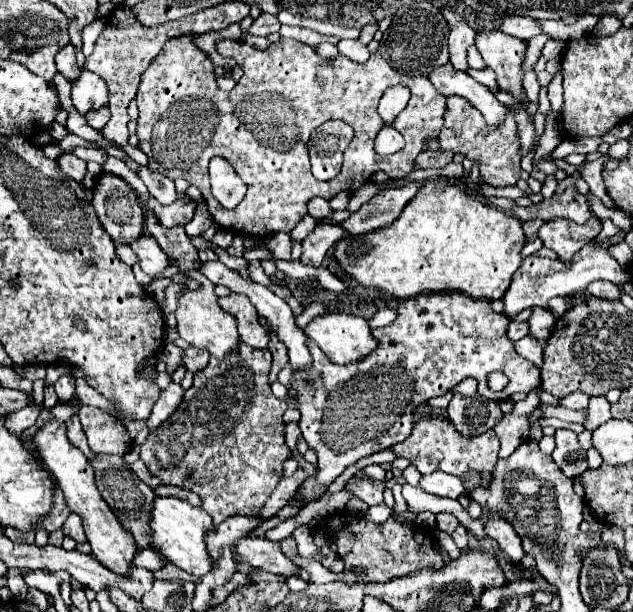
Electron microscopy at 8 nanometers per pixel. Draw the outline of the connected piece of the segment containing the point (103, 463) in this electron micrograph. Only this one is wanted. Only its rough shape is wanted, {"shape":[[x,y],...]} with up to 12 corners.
{"shape":[[96,453],[96,487],[148,549],[154,491],[124,457]]}

